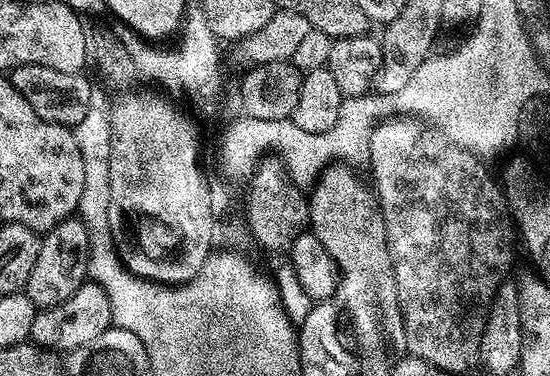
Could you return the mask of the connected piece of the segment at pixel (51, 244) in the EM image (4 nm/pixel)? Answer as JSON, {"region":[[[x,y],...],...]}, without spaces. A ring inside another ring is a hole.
{"region":[[[70,218],[59,222],[51,231],[41,236],[39,258],[35,258],[35,267],[31,270],[31,278],[27,278],[24,293],[38,308],[59,306],[59,302],[67,302],[81,284],[86,283],[89,274],[89,236],[80,219]]]}

